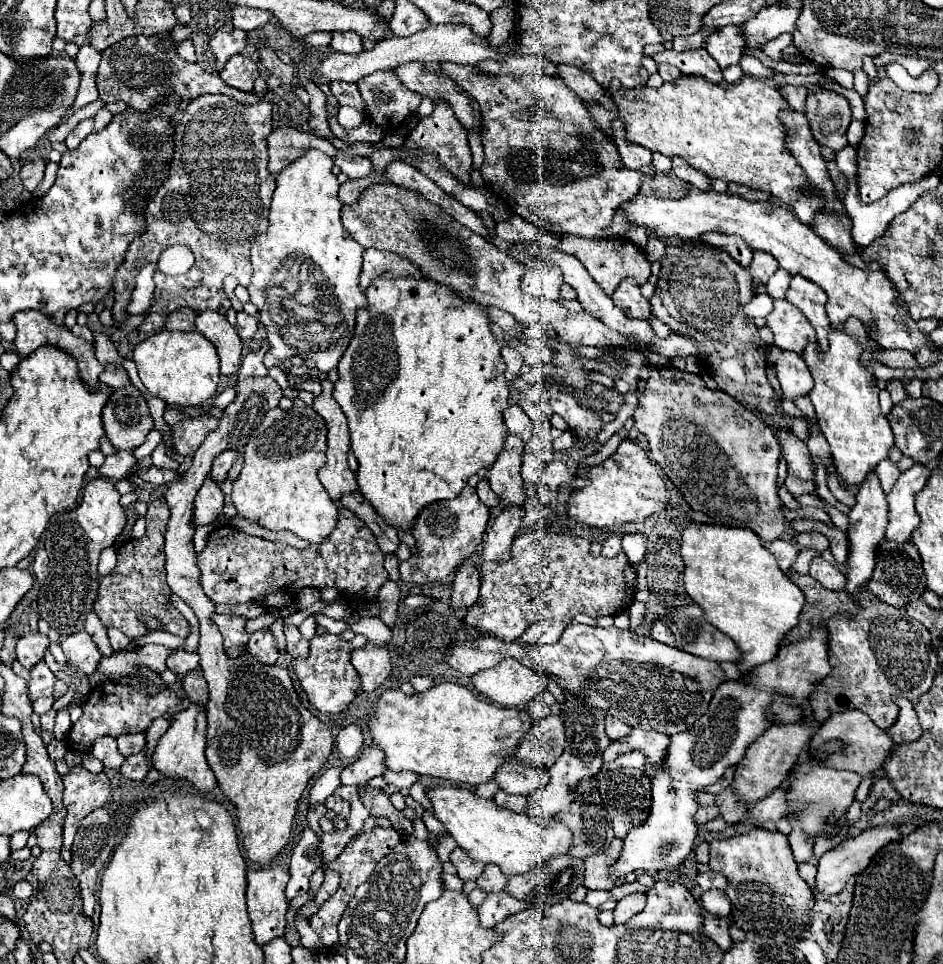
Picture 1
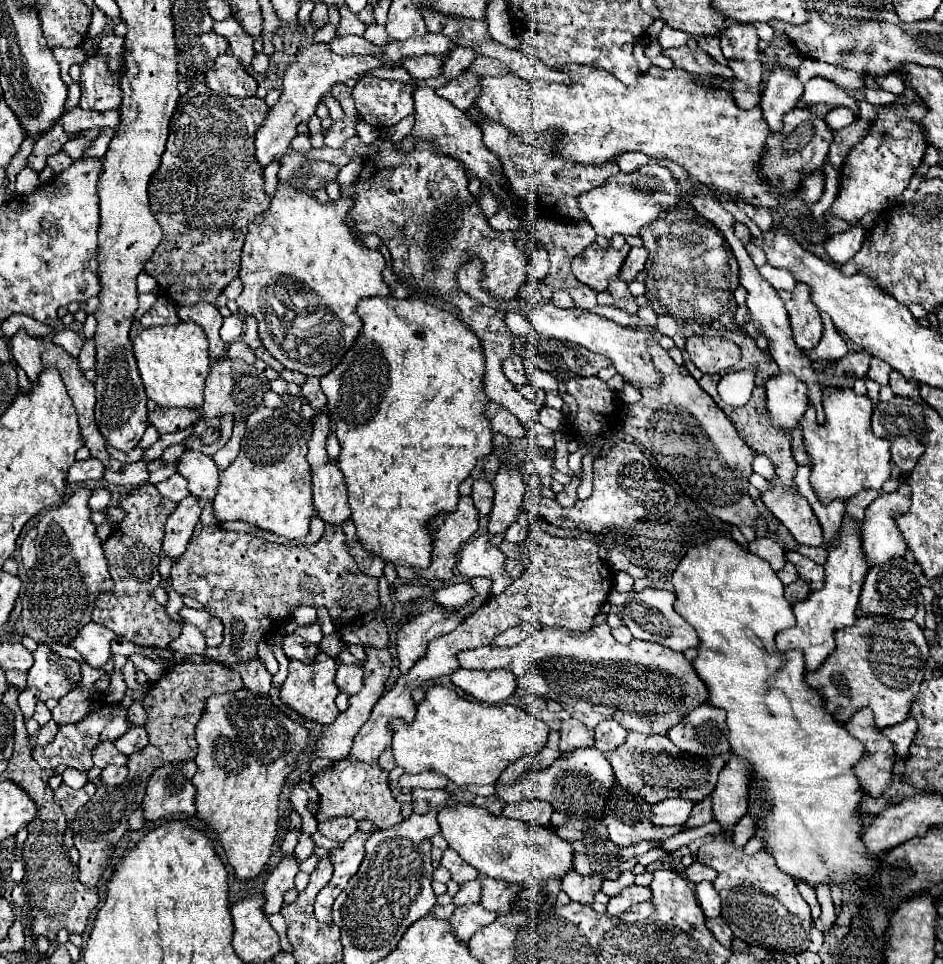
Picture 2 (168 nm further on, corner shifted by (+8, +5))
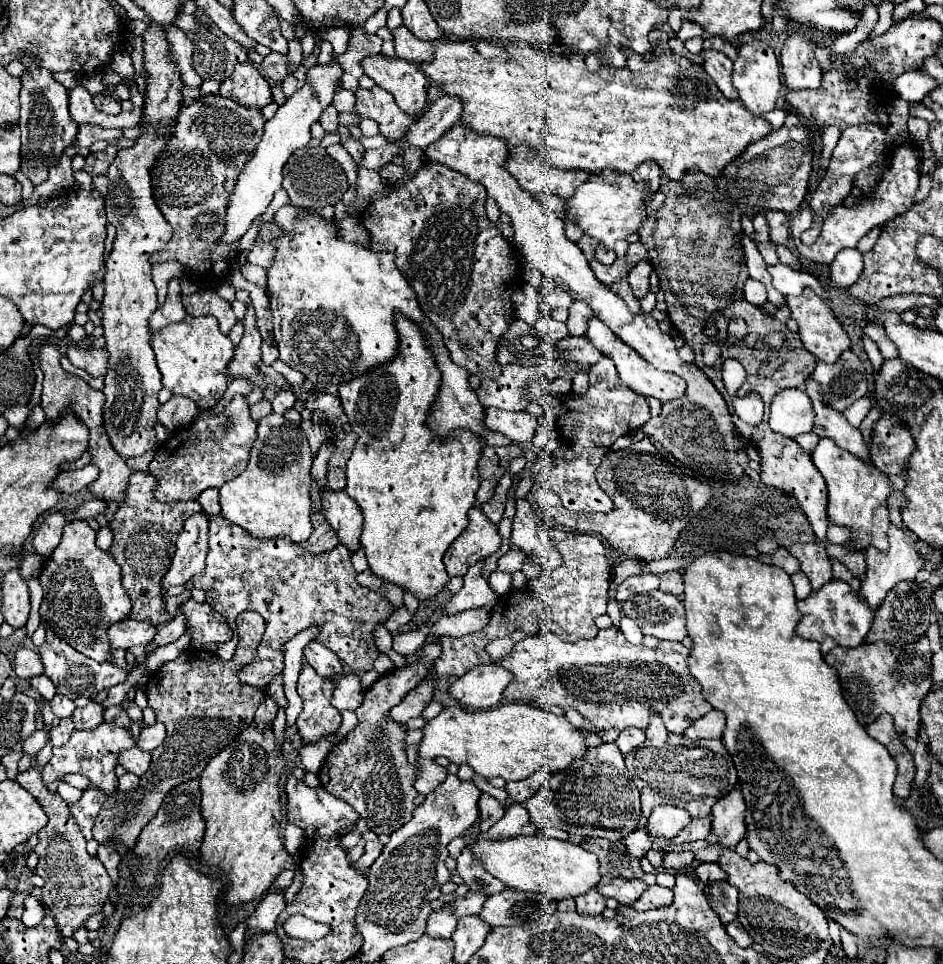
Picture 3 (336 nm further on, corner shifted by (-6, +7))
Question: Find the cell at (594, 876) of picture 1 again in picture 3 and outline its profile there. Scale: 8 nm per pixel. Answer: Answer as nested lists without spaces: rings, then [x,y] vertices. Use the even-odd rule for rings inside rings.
[[[596,888],[590,890],[590,894],[584,894],[584,898],[576,900],[576,912],[582,916],[598,916],[604,912],[604,908],[604,898]]]

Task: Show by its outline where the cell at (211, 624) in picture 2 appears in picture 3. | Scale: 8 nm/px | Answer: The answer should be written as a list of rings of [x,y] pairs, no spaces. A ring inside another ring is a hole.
[[[191,597],[180,606],[180,612],[186,616],[186,630],[190,630],[190,640],[194,646],[202,646],[208,642],[222,644],[232,638],[228,622],[206,602],[198,604]]]

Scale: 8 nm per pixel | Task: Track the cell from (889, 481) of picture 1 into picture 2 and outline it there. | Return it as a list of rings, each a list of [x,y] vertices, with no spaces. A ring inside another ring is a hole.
[[[864,490],[864,492],[856,494],[852,500],[848,500],[846,512],[848,512],[850,516],[854,516],[856,520],[862,520],[866,508],[868,508],[878,496],[882,496],[882,494],[884,494],[884,490]]]

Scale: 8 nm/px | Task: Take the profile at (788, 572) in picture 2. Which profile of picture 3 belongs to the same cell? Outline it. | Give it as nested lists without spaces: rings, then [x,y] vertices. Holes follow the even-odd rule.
[[[798,572],[798,574],[792,576],[792,584],[794,584],[794,590],[796,590],[796,598],[798,600],[802,600],[804,596],[808,596],[812,592],[810,582],[808,582],[808,578],[802,572]]]

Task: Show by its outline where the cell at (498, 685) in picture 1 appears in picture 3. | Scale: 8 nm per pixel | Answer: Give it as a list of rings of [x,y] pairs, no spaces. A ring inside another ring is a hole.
[[[482,664],[460,676],[448,694],[462,706],[472,710],[488,710],[502,700],[502,692],[510,682],[510,672],[500,664]]]

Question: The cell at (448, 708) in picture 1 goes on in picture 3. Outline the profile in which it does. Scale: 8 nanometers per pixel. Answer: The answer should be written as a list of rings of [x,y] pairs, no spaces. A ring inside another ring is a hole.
[[[504,702],[492,710],[466,710],[460,706],[452,706],[442,710],[434,720],[426,722],[424,738],[418,748],[418,756],[422,758],[438,758],[444,756],[454,764],[470,764],[476,774],[484,778],[504,778],[510,780],[524,780],[526,776],[534,774],[536,770],[546,770],[550,774],[562,772],[574,758],[580,758],[588,752],[584,744],[584,736],[580,728],[574,728],[566,718],[558,718],[552,712],[518,702]]]

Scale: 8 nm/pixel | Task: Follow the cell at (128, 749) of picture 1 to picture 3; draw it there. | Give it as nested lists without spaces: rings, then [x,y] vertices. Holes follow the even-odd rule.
[[[156,722],[154,726],[144,726],[142,732],[140,732],[140,738],[138,738],[138,746],[142,750],[148,750],[152,752],[154,748],[158,748],[166,738],[166,730],[162,726],[162,722]]]

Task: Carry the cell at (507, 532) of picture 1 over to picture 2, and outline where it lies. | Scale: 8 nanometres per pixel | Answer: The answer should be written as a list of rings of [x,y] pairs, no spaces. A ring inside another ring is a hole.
[[[490,534],[476,536],[464,546],[460,554],[458,572],[466,580],[476,576],[490,578],[494,582],[494,594],[502,594],[514,580],[506,572],[506,556],[490,544]]]

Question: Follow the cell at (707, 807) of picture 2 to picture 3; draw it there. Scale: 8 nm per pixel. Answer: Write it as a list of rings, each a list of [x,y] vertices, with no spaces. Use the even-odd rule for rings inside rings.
[[[696,818],[674,838],[674,844],[681,845],[694,842],[694,840],[706,840],[708,834],[710,834],[710,818]]]

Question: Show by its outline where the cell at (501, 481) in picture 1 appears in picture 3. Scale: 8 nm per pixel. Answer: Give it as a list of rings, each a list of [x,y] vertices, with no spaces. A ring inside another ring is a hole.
[[[526,500],[516,502],[516,516],[512,520],[510,544],[518,546],[530,560],[540,564],[542,570],[556,570],[562,566],[562,556],[550,540],[546,526],[534,514]]]

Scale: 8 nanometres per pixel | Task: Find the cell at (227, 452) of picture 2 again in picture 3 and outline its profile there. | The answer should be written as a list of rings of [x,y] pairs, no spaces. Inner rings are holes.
[[[262,398],[260,402],[256,402],[256,404],[250,408],[250,412],[252,412],[252,418],[258,422],[262,416],[266,416],[266,414],[272,412],[272,406],[270,406],[270,402],[268,402],[266,398]]]

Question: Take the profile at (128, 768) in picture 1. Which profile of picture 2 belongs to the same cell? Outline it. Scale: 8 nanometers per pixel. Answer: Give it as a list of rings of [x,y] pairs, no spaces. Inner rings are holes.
[[[106,766],[100,774],[100,780],[104,784],[122,784],[128,776],[128,768],[126,766]]]

